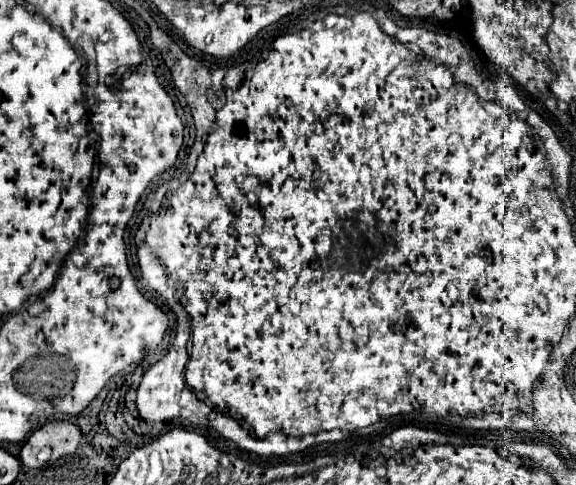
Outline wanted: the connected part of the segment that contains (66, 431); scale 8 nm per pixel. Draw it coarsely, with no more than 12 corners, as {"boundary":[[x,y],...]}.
{"boundary":[[49,421],[23,445],[19,459],[39,467],[37,453],[51,461],[73,455],[81,431],[69,421]]}

